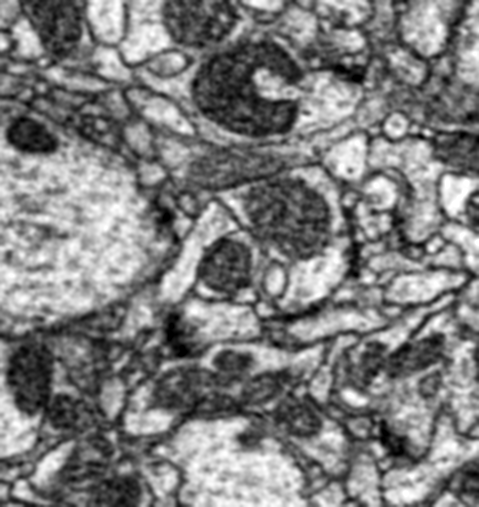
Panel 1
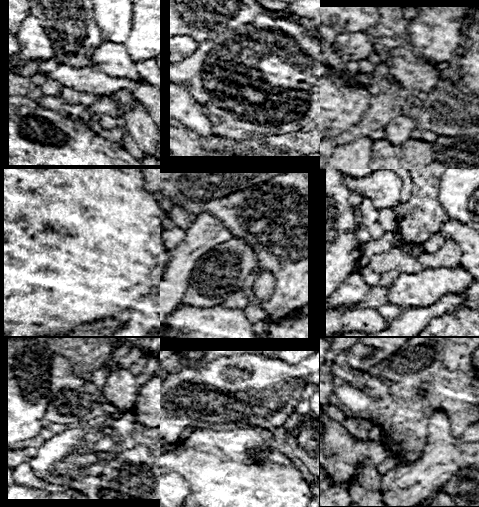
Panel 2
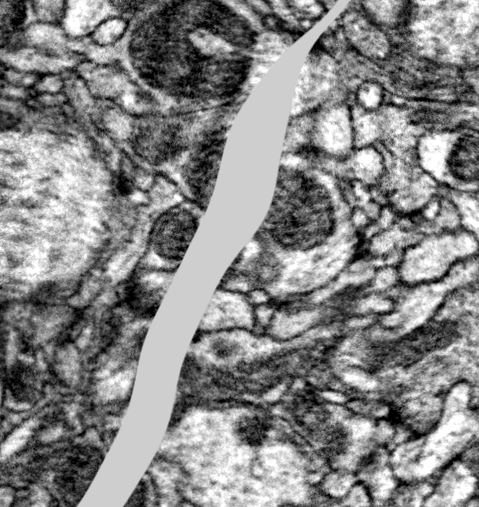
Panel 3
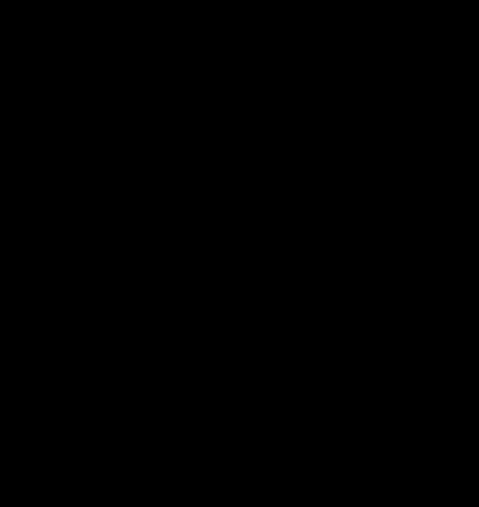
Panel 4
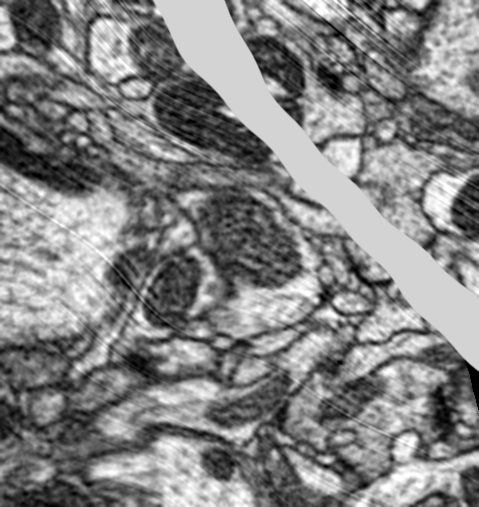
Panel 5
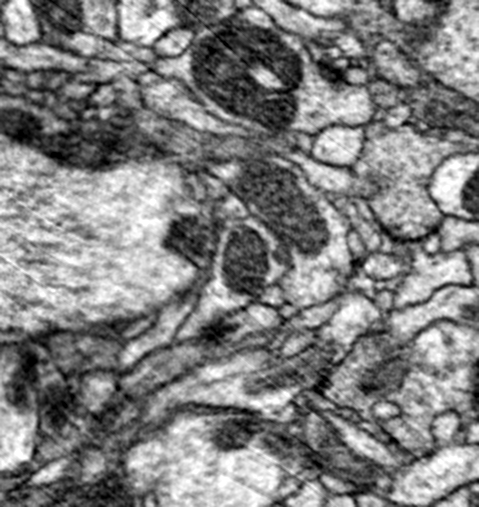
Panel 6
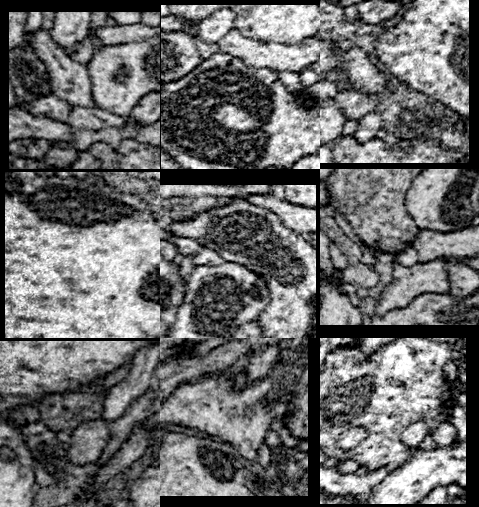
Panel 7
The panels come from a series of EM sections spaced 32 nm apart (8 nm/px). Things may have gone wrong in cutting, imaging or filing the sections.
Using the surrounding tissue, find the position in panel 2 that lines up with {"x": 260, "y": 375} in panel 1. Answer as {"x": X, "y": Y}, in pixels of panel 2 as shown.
{"x": 265, "y": 388}

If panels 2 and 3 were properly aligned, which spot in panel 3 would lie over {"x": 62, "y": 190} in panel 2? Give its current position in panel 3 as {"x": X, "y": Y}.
{"x": 14, "y": 169}

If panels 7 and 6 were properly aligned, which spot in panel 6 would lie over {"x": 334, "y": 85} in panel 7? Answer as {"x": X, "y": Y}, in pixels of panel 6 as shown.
{"x": 366, "y": 74}

